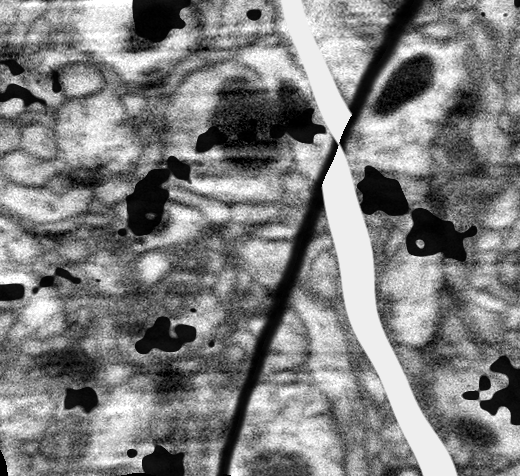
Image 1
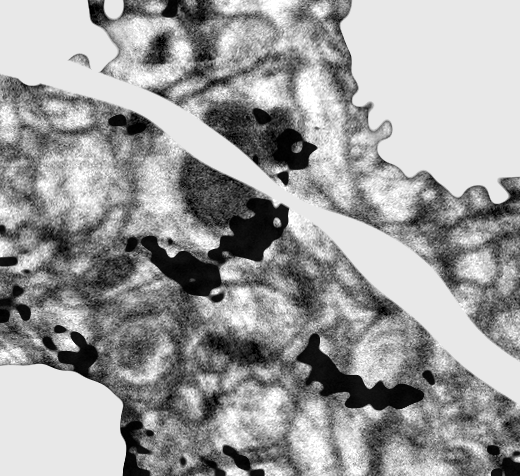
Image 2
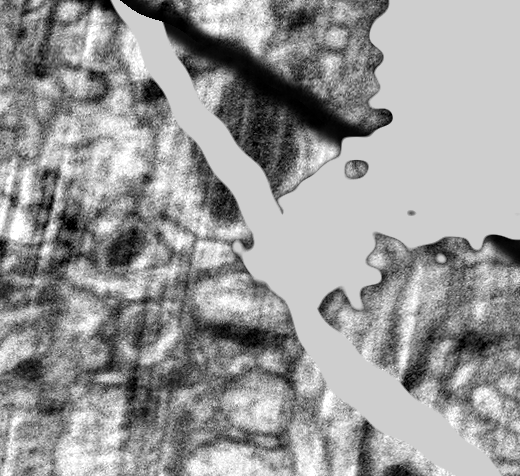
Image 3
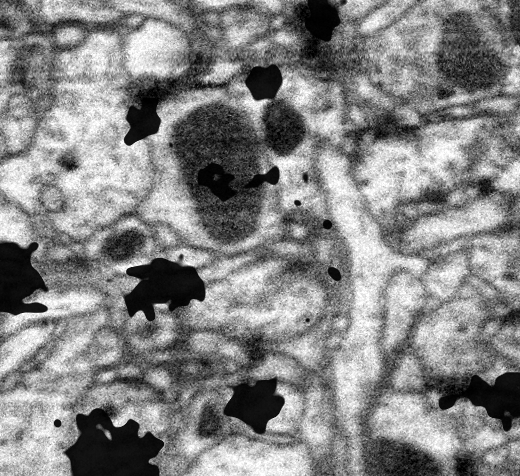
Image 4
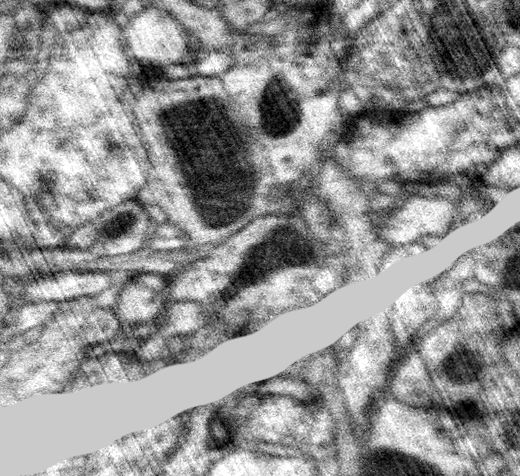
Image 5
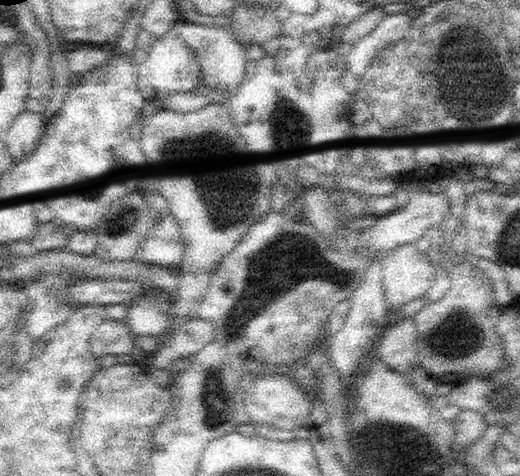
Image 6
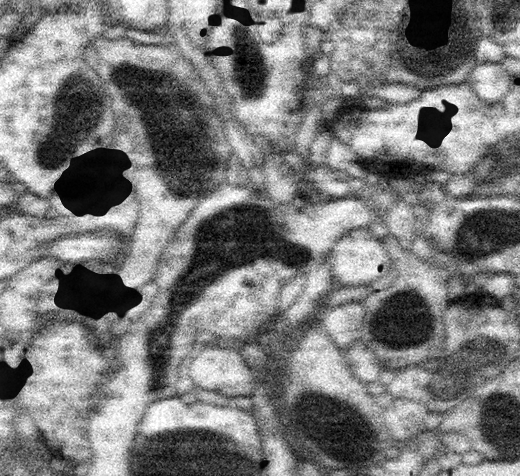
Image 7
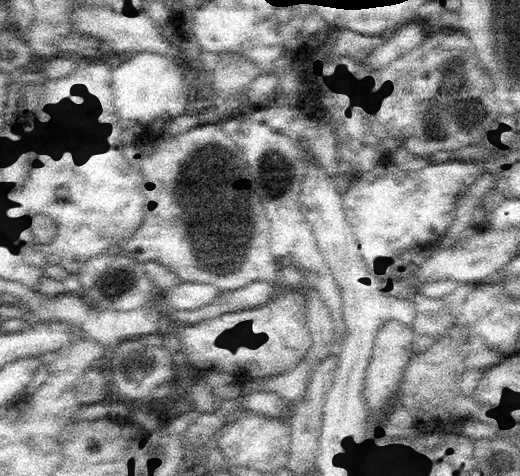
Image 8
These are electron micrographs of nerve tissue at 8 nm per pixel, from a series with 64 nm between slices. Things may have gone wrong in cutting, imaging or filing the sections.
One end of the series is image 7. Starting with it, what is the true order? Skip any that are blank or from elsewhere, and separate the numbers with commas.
7, 6, 5, 4, 8, 3, 2, 1

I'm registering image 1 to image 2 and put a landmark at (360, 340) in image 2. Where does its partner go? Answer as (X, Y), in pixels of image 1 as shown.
(400, 249)

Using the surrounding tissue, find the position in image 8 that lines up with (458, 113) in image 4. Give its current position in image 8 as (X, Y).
(453, 158)

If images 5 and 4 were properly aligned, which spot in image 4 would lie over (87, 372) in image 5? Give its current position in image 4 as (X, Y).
(98, 397)

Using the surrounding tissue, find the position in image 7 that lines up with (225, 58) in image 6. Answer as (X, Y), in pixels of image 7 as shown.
(191, 0)

